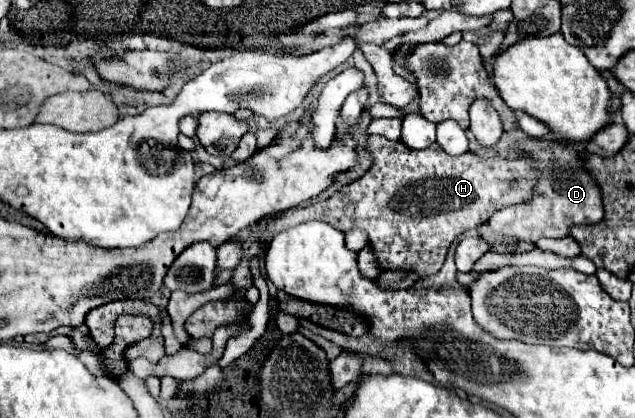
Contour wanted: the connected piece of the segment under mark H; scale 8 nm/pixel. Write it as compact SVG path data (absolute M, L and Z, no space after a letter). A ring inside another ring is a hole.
M371 135L369 151L375 163L359 181L345 185L329 199L317 201L315 205L309 205L305 209L297 207L267 217L267 221L273 223L273 231L269 227L247 227L235 235L243 249L243 259L239 261L231 277L235 293L225 301L207 303L193 315L189 315L189 319L185 321L185 329L191 339L213 337L215 329L221 325L239 323L239 331L235 335L247 329L247 317L253 309L253 305L243 295L253 285L249 261L253 257L259 257L275 237L275 233L283 229L283 225L277 221L305 223L317 219L327 221L339 231L351 231L353 227L363 229L369 233L369 243L373 245L375 257L383 269L415 269L419 277L427 277L441 269L445 253L457 235L487 223L489 217L501 207L529 201L537 177L535 163L527 157L481 159L475 153L451 157L441 149L439 143L415 151L401 141L389 141L381 135ZM237 291L243 293L237 295Z

